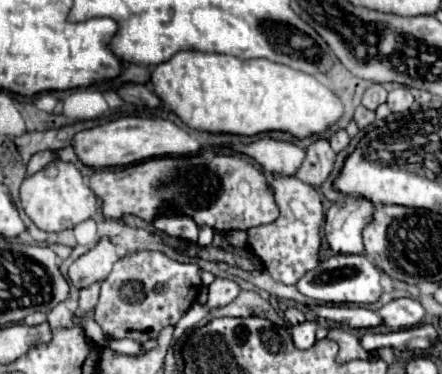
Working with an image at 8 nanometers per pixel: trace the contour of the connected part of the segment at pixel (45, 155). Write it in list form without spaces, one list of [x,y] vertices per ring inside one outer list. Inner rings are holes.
[[[38,152],[38,154],[34,154],[32,156],[32,160],[28,162],[28,172],[26,172],[26,176],[32,176],[32,174],[36,174],[38,170],[42,170],[48,162],[52,162],[52,160],[56,160],[54,158],[54,154],[52,152]]]

